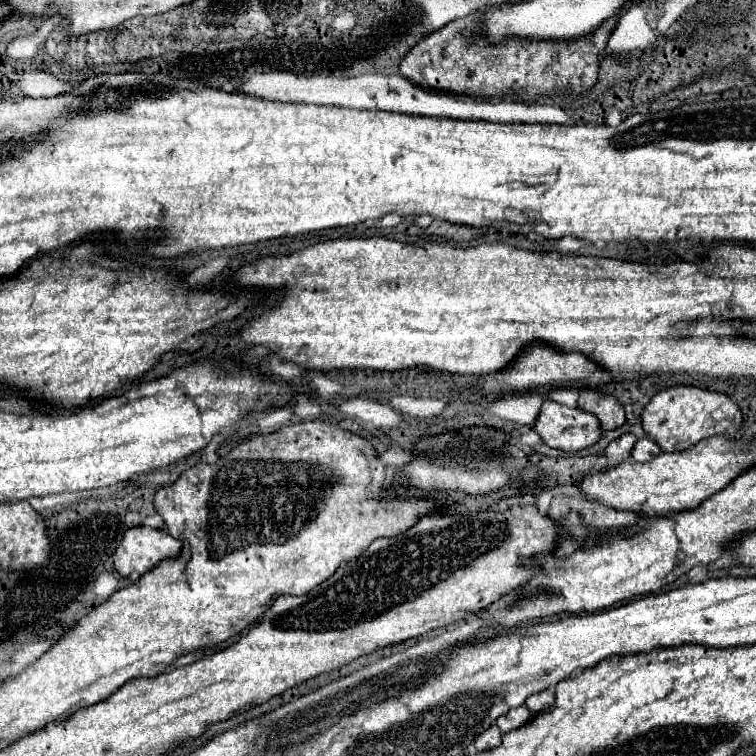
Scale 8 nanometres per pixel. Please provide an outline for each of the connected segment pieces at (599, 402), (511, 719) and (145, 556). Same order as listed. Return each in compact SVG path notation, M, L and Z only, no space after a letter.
M583 389L579 393L577 407L595 415L599 419L603 431L617 429L625 423L625 411L617 403L617 399L611 397L611 395L603 395L603 393L593 391L593 389Z
M521 705L521 707L511 709L511 711L505 713L503 717L499 717L499 719L497 719L497 727L501 729L501 733L507 733L507 731L513 731L513 729L525 725L531 717L533 717L533 713L531 713L525 705Z
M131 527L117 551L115 551L115 569L119 575L129 577L129 573L147 573L161 559L169 559L179 555L181 541L171 537L165 531L149 529L149 527Z

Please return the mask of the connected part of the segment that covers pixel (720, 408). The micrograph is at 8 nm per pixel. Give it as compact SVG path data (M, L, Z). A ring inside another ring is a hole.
M669 387L659 391L641 413L645 433L659 445L663 453L685 451L713 435L727 435L733 439L741 429L741 421L739 407L727 395L699 387Z

